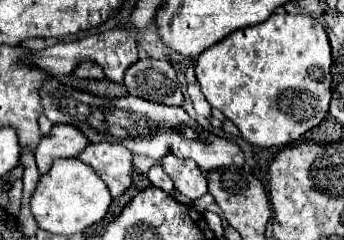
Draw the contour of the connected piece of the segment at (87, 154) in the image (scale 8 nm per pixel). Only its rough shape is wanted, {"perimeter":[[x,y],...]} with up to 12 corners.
{"perimeter":[[89,143],[77,157],[119,197],[133,175],[133,155],[113,143]]}

